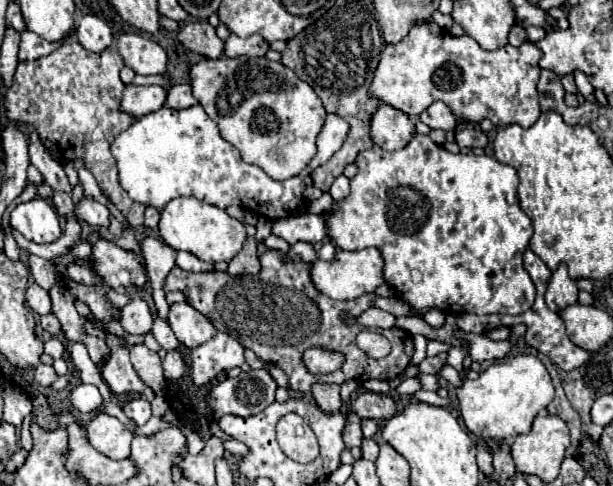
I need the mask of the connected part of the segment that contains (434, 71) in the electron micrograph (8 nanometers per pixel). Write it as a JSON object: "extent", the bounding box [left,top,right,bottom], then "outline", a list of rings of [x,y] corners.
{"extent":[370,20,542,128],"outline":[[[418,20],[398,44],[388,44],[382,50],[370,94],[408,116],[418,116],[432,102],[442,100],[452,112],[470,122],[488,118],[494,126],[520,124],[528,128],[540,116],[536,92],[540,56],[542,50],[528,40],[518,48],[506,44],[488,52],[466,34],[452,36],[434,20]]]}

